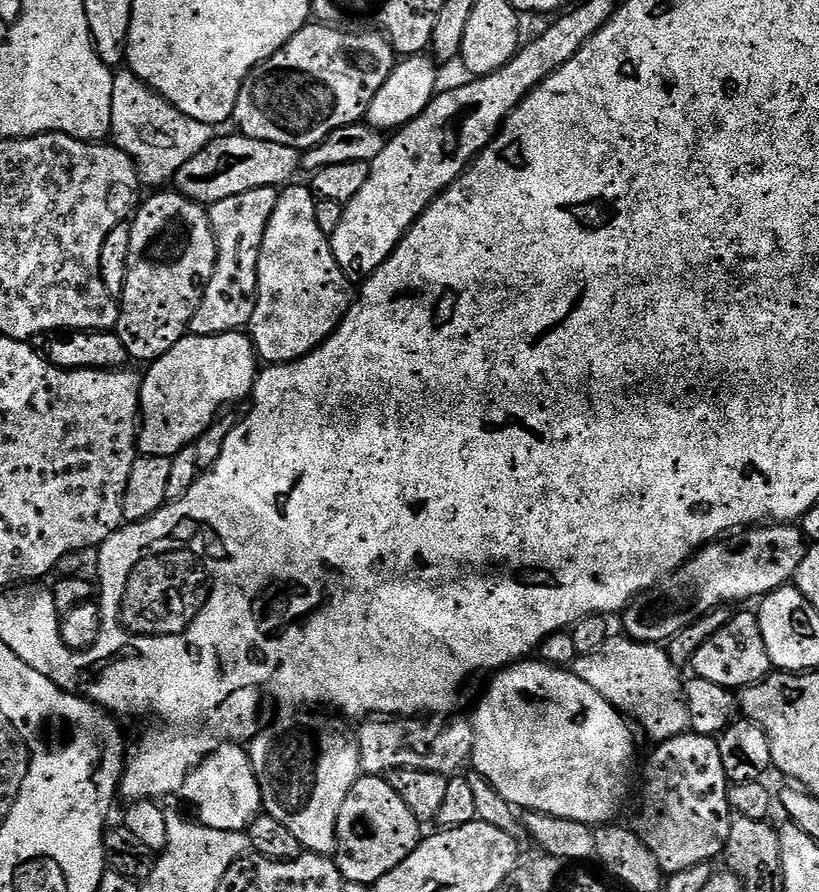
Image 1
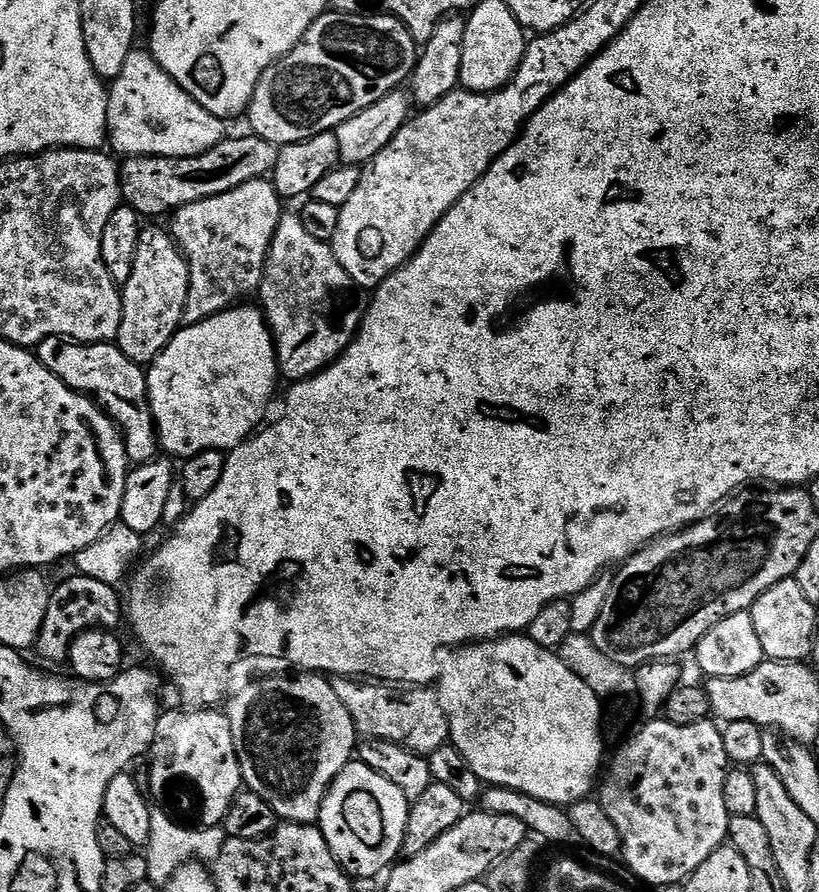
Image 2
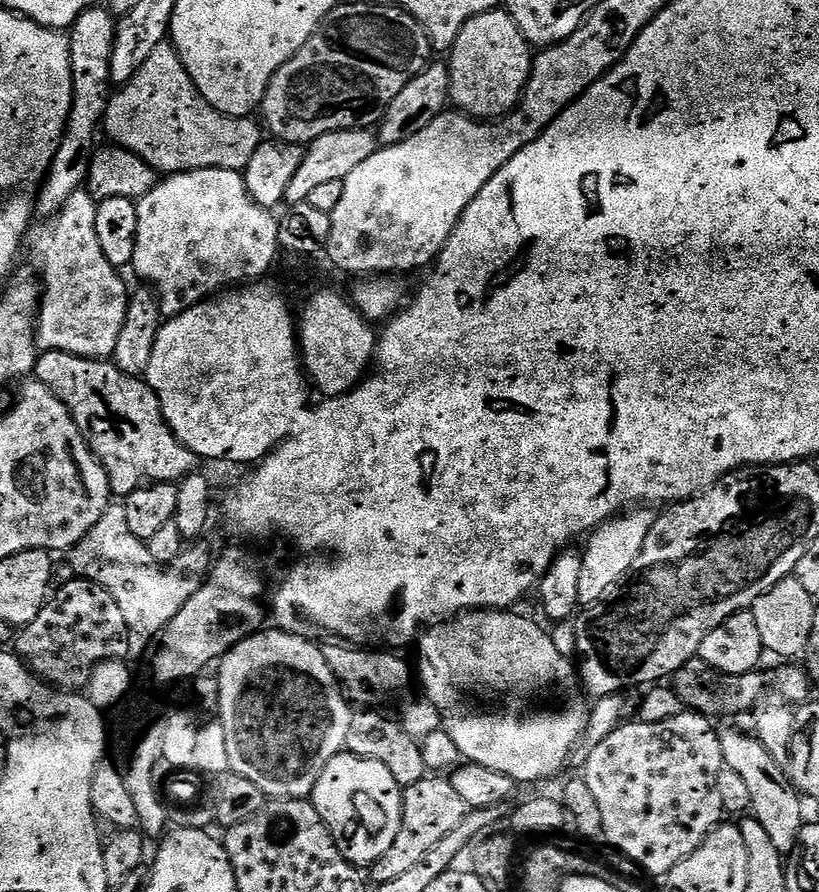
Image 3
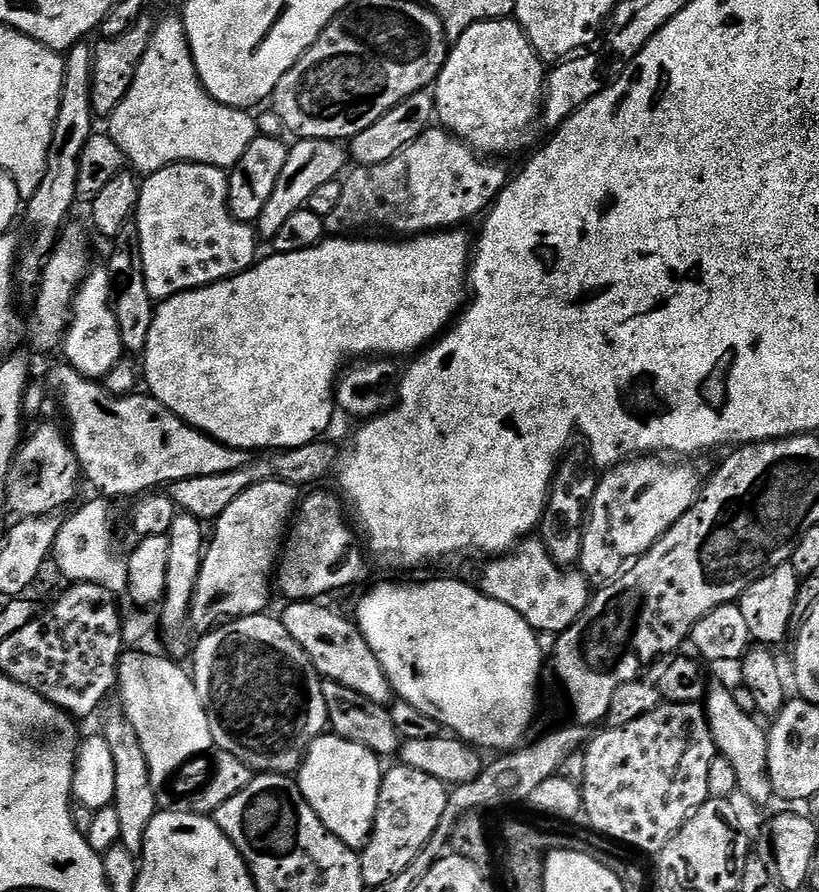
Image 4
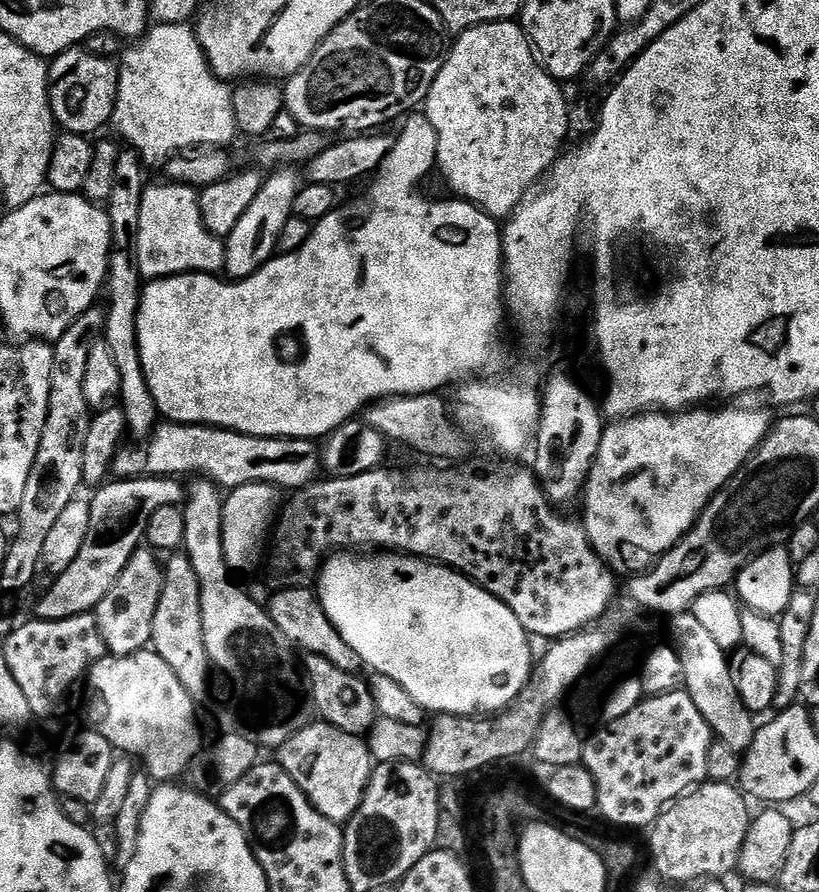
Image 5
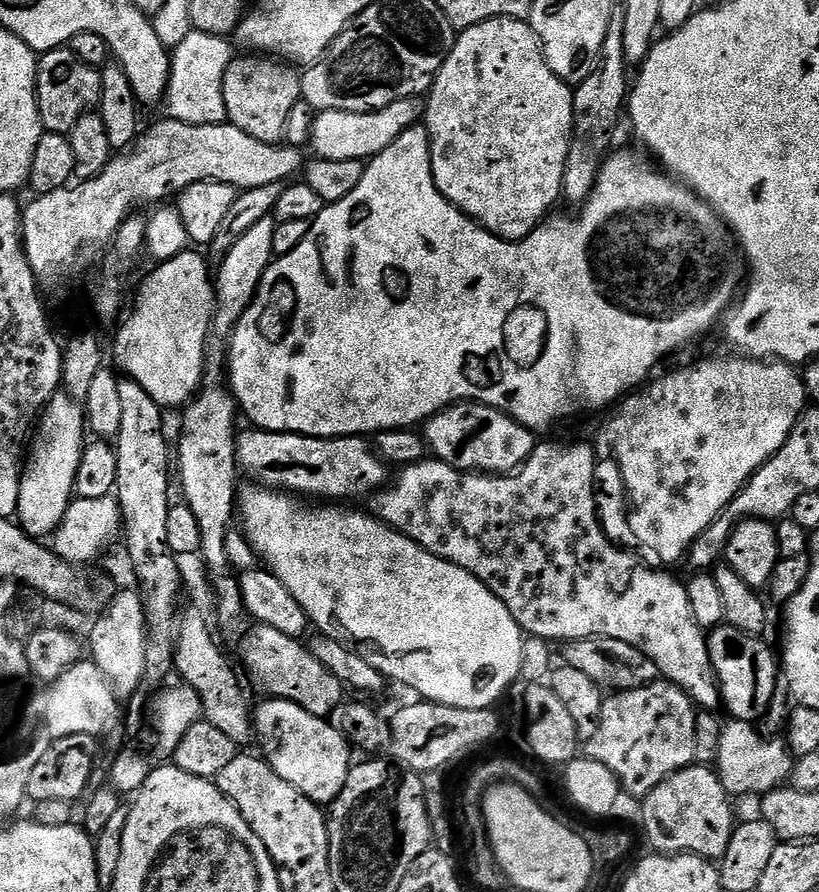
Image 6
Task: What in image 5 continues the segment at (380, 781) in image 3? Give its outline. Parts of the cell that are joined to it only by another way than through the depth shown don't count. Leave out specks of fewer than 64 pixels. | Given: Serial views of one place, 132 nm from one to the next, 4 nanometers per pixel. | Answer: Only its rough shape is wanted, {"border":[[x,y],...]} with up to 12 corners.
{"border":[[321,720],[278,763],[327,820],[347,822],[372,751]]}

